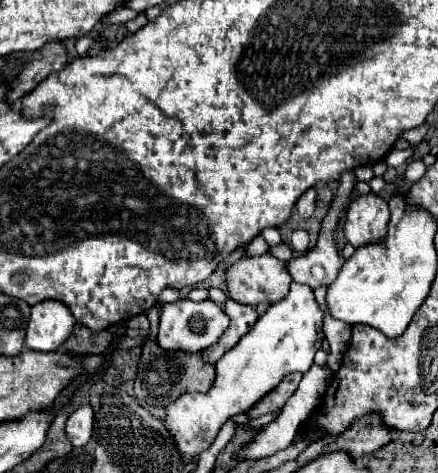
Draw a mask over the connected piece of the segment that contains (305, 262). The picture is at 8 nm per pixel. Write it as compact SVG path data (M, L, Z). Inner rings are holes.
M347 171L347 173L341 175L337 199L331 203L329 213L327 213L325 219L323 219L323 225L321 225L321 231L319 231L319 241L317 241L317 245L315 245L309 253L299 255L299 257L291 257L291 259L287 261L287 271L289 271L289 275L293 277L293 281L311 285L311 287L315 289L315 287L319 287L319 285L329 285L331 279L335 279L335 275L339 273L339 269L341 269L343 263L341 263L339 251L337 251L337 247L335 247L335 243L333 243L333 229L335 229L335 225L337 225L341 213L345 213L347 207L349 207L349 205L345 205L345 203L351 201L349 197L351 197L351 191L353 191L353 183L355 183L355 173L353 173L353 171Z

